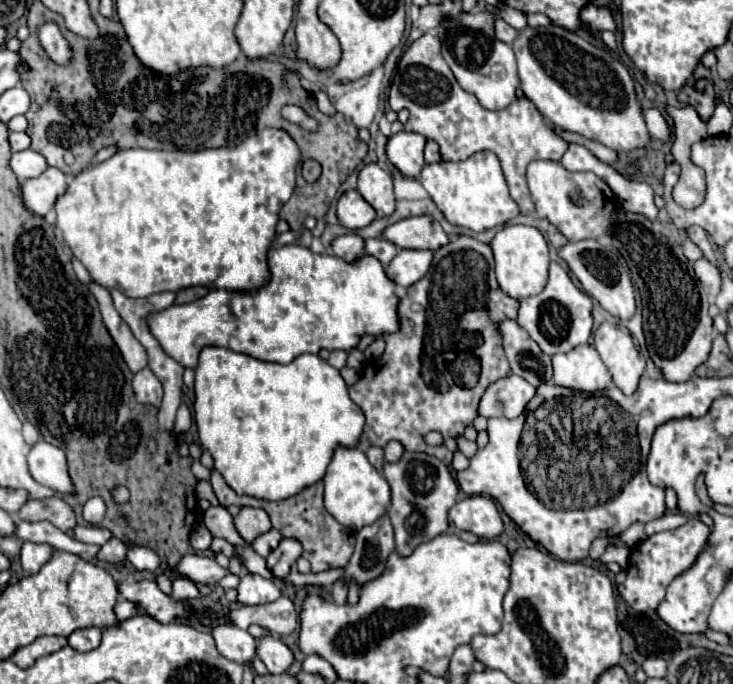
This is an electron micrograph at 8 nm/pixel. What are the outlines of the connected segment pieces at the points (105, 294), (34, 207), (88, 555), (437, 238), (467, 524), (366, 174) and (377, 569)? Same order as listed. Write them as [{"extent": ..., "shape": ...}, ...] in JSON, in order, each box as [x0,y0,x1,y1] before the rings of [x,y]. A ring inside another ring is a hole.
[{"extent":[89,282,147,372],"shape":[[[91,282],[89,284],[91,294],[97,298],[99,308],[101,308],[101,316],[105,320],[105,328],[109,328],[109,334],[113,336],[113,342],[117,344],[125,364],[129,364],[131,372],[139,372],[147,366],[147,352],[145,348],[135,340],[135,336],[131,334],[129,326],[125,324],[125,320],[121,320],[119,312],[113,308],[113,300],[107,288]]]},{"extent":[21,168,67,216],"shape":[[[47,168],[41,176],[21,182],[21,200],[33,216],[45,216],[53,210],[57,196],[67,190],[67,176],[57,168]]]},{"extent":[15,520,101,560],"shape":[[[21,520],[15,524],[15,536],[19,536],[21,540],[45,542],[45,544],[53,546],[55,550],[65,550],[65,552],[77,554],[83,560],[93,560],[101,548],[95,544],[85,544],[85,542],[73,540],[65,532],[53,528],[53,524],[49,524],[49,522],[25,522],[25,520]]]},{"extent":[383,216,449,250],"shape":[[[413,216],[385,228],[383,236],[391,240],[397,248],[411,250],[431,250],[445,246],[449,242],[441,224],[433,216]]]},{"extent":[449,496,503,540],"shape":[[[469,496],[449,510],[449,520],[481,540],[493,540],[503,532],[503,522],[495,502],[489,496]]]},{"extent":[357,164,395,216],"shape":[[[367,164],[361,168],[357,190],[379,216],[391,216],[395,212],[393,180],[379,164]]]},{"extent":[343,516,395,586],"shape":[[[389,516],[379,518],[375,524],[365,526],[355,536],[355,552],[345,566],[343,580],[349,584],[355,580],[359,586],[377,578],[387,564],[389,554],[395,550],[393,526]]]}]

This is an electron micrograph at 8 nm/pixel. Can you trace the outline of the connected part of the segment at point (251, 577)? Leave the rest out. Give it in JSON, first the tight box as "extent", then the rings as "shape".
{"extent":[237,574,281,606],"shape":[[[245,574],[237,586],[237,602],[247,606],[267,604],[281,596],[281,588],[267,578],[261,578],[257,574]]]}

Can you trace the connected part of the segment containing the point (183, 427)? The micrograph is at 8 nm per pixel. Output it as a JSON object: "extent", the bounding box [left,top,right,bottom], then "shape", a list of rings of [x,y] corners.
{"extent":[175,404,193,434],"shape":[[[181,404],[181,408],[177,410],[177,422],[175,422],[175,434],[181,434],[181,432],[187,432],[193,424],[193,418],[191,418],[191,412],[187,408],[187,404]]]}

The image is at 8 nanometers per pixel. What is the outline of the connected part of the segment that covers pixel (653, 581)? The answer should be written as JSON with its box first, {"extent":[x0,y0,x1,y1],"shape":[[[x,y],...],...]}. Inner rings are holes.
{"extent":[617,518,709,614],"shape":[[[689,518],[683,526],[667,532],[657,532],[649,538],[645,538],[641,544],[637,544],[631,550],[629,556],[629,568],[627,568],[627,578],[623,584],[617,586],[619,594],[623,596],[625,602],[631,604],[633,610],[643,612],[643,614],[653,614],[659,606],[659,602],[665,596],[665,588],[669,582],[685,572],[699,556],[703,550],[705,542],[709,538],[709,526],[705,526],[697,518]]]}

